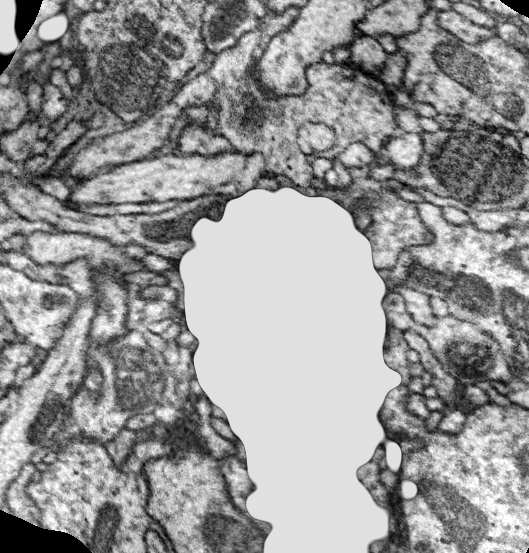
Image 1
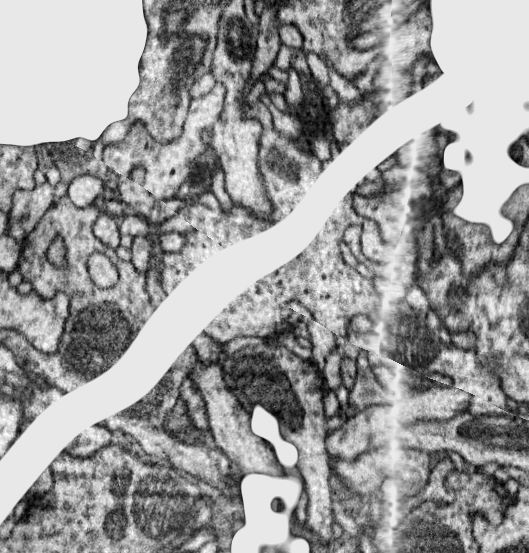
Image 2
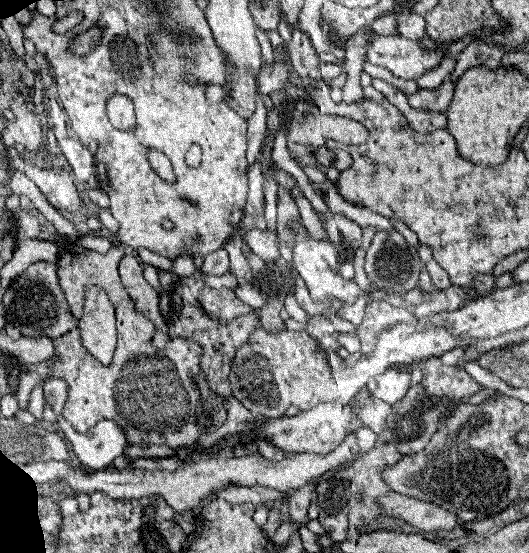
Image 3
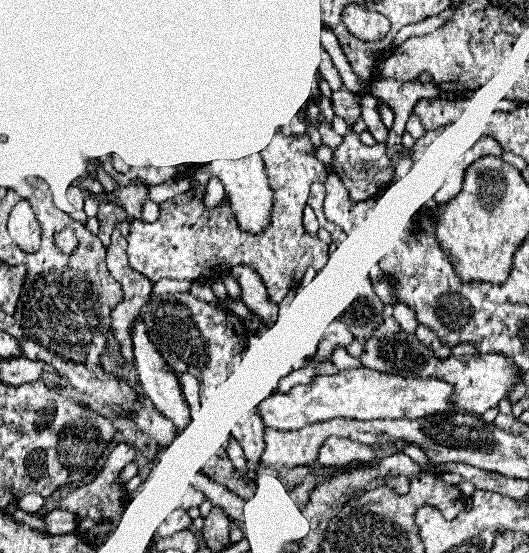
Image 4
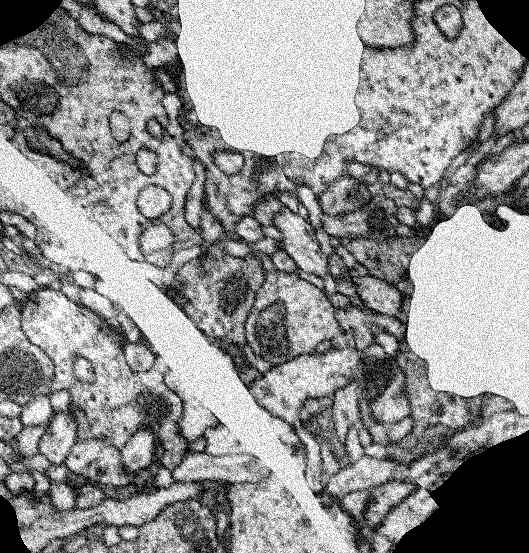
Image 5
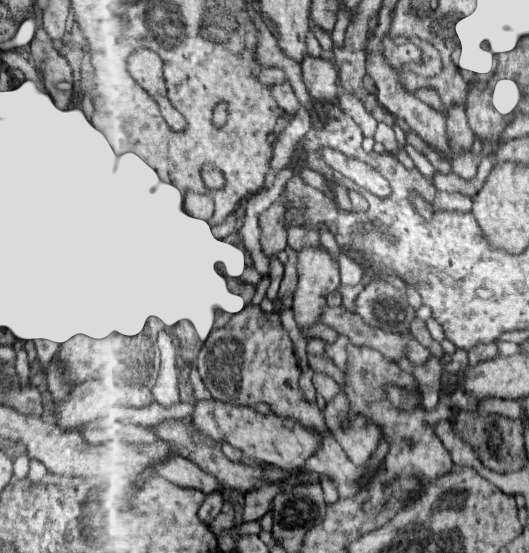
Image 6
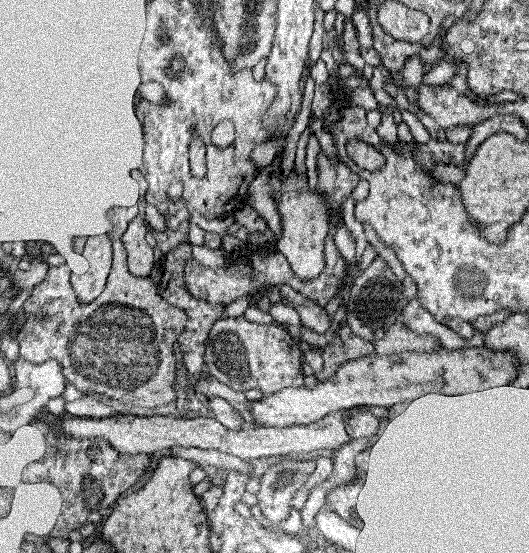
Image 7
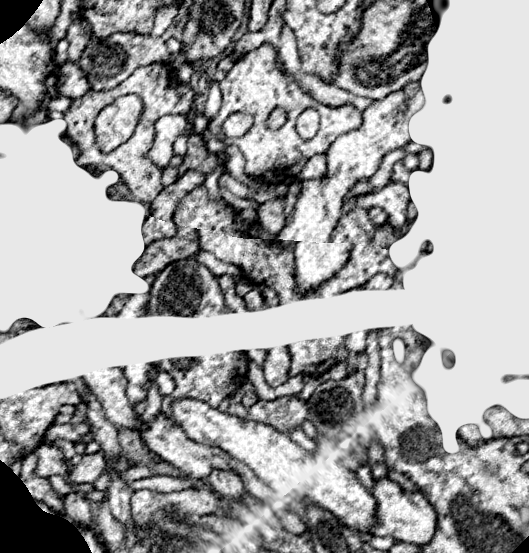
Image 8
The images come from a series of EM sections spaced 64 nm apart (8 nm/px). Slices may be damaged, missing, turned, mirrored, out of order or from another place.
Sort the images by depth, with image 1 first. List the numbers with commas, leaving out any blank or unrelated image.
1, 2, 4, 8, 7, 3, 6, 5

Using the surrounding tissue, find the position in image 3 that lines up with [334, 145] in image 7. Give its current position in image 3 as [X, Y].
[310, 161]

